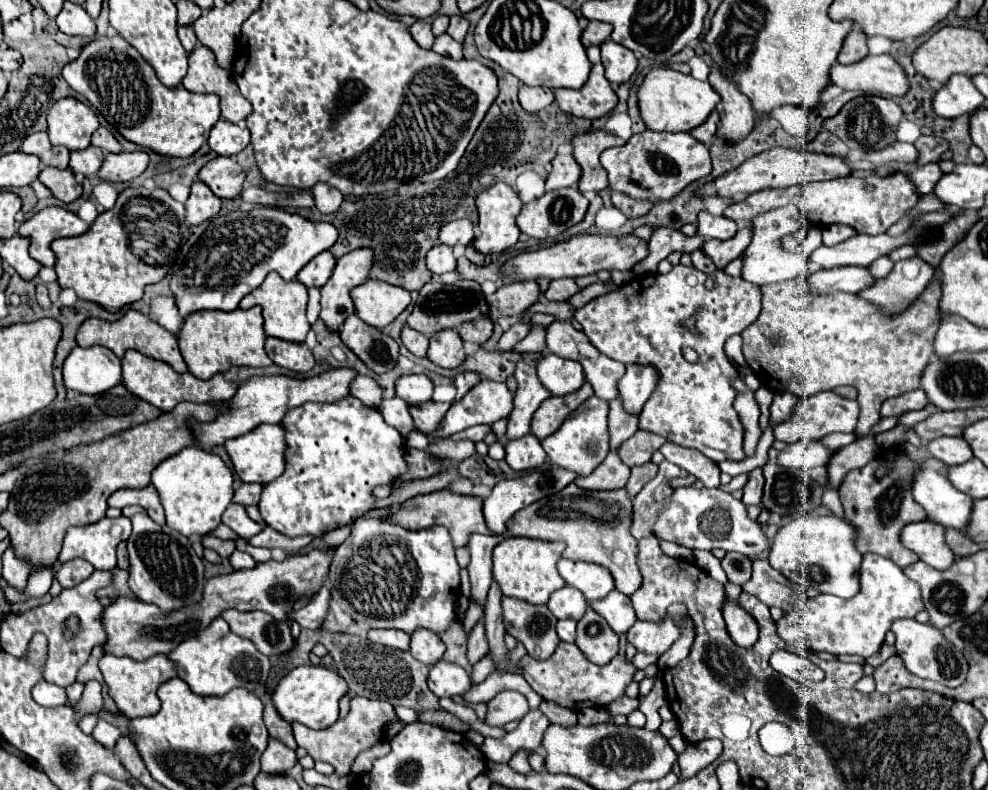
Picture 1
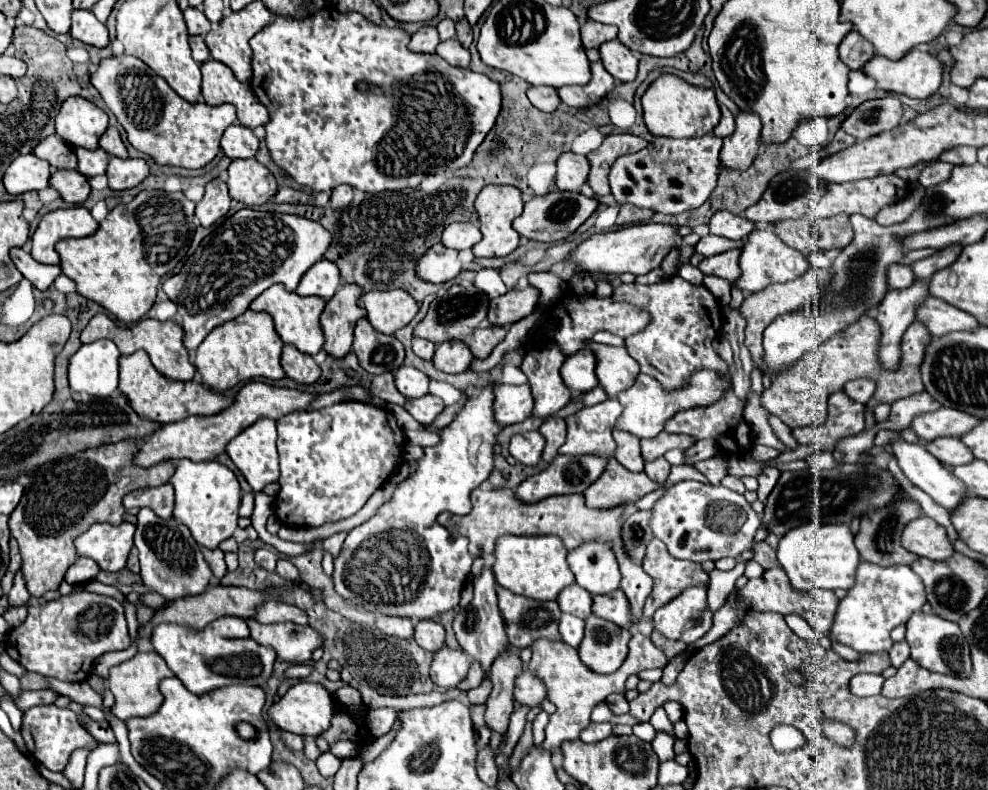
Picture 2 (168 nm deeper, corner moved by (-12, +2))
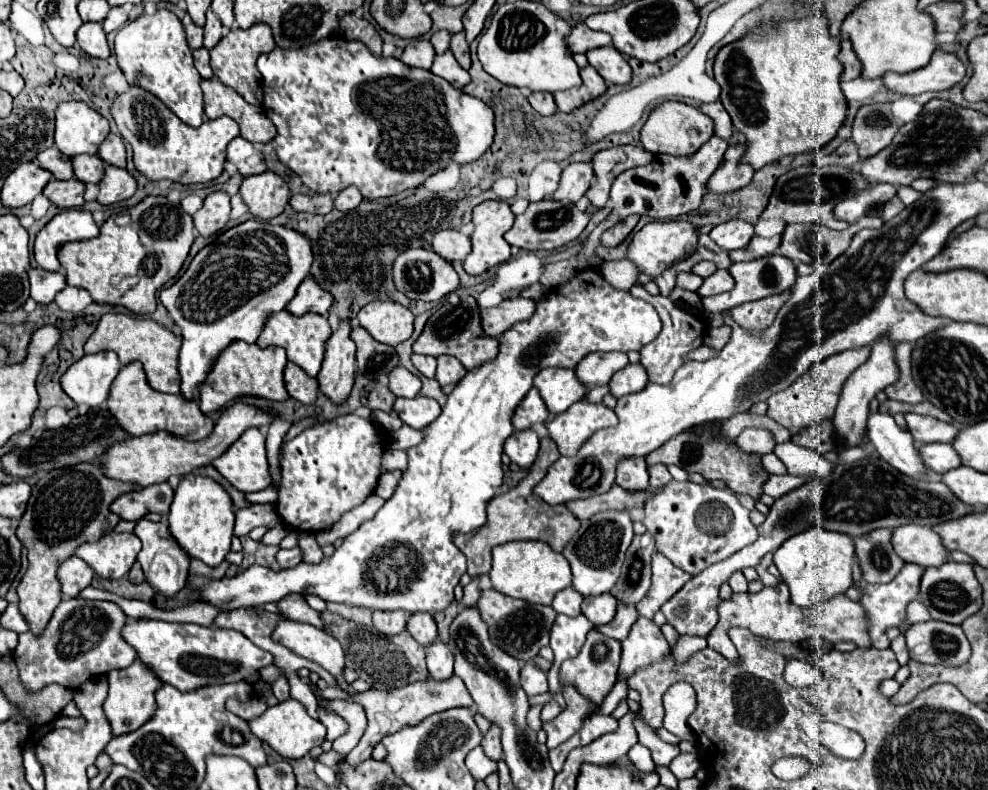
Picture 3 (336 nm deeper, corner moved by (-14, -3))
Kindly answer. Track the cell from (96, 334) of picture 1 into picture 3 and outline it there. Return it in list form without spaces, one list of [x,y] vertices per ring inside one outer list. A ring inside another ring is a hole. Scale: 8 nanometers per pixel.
[[[104,314],[94,330],[94,334],[88,338],[84,352],[94,354],[98,350],[112,350],[118,354],[122,364],[130,364],[132,360],[138,360],[144,364],[146,378],[150,386],[158,392],[168,394],[180,394],[180,372],[178,372],[178,350],[180,350],[182,338],[170,332],[168,328],[160,326],[158,322],[150,318],[132,318],[124,314]]]

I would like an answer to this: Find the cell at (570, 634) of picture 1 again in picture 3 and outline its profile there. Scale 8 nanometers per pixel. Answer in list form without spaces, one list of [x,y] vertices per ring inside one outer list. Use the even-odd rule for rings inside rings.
[[[564,614],[556,616],[556,622],[550,632],[550,648],[554,650],[554,662],[558,662],[558,666],[560,662],[574,658],[580,652],[584,638],[592,626],[594,624],[588,622],[586,616],[576,618]]]

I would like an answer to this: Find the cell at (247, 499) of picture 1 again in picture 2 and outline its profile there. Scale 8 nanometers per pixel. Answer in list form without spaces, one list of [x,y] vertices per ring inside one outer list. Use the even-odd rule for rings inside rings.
[[[244,493],[240,503],[240,517],[252,517],[254,511],[254,493]]]

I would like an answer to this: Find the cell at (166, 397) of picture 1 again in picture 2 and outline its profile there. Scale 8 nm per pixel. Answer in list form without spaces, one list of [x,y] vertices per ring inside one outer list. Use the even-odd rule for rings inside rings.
[[[136,351],[128,357],[120,357],[118,389],[126,397],[128,405],[138,413],[138,417],[144,417],[144,419],[156,421],[156,423],[172,423],[178,419],[186,419],[190,415],[202,415],[202,417],[216,415],[232,403],[230,397],[208,391],[202,383],[196,383],[196,381],[180,383],[180,381],[170,381],[170,379],[162,377],[150,363],[146,351]]]

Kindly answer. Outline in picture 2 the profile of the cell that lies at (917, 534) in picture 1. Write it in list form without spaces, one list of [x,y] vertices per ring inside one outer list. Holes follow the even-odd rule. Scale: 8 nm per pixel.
[[[926,515],[912,519],[906,525],[902,533],[902,547],[934,561],[944,561],[954,553],[946,537],[946,529]]]

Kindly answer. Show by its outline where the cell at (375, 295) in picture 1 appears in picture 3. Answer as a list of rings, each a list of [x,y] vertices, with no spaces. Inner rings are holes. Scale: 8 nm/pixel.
[[[392,300],[366,304],[358,312],[358,322],[374,336],[374,340],[388,346],[408,340],[414,332],[414,314],[410,308]]]

